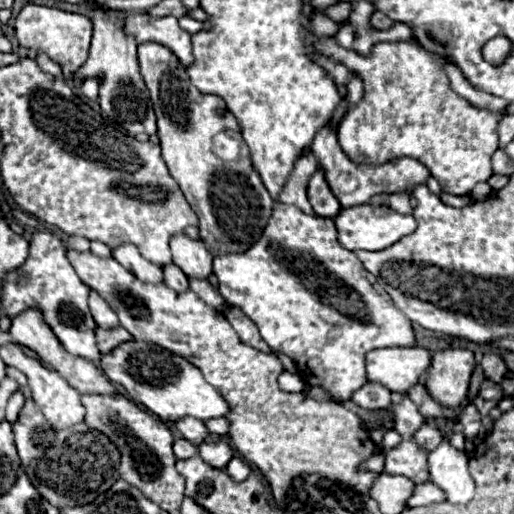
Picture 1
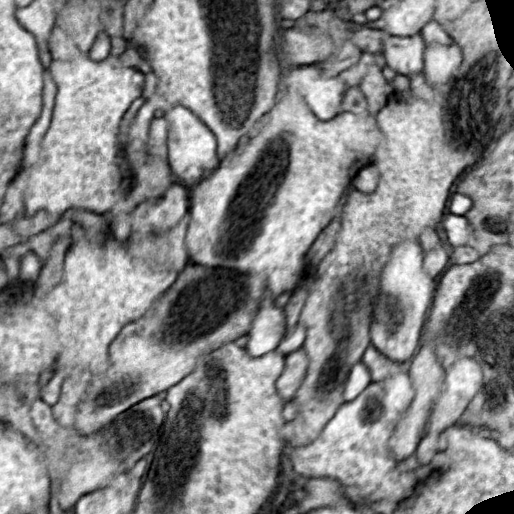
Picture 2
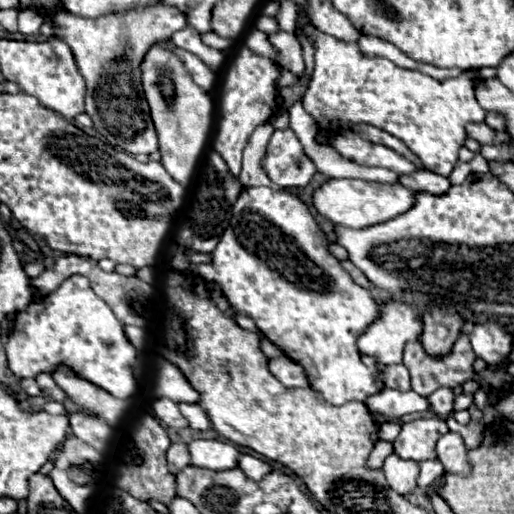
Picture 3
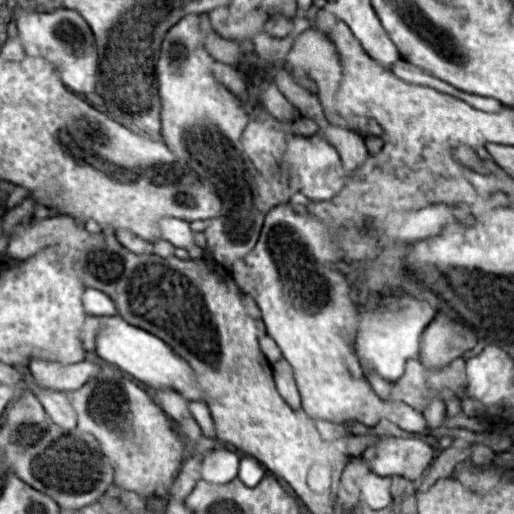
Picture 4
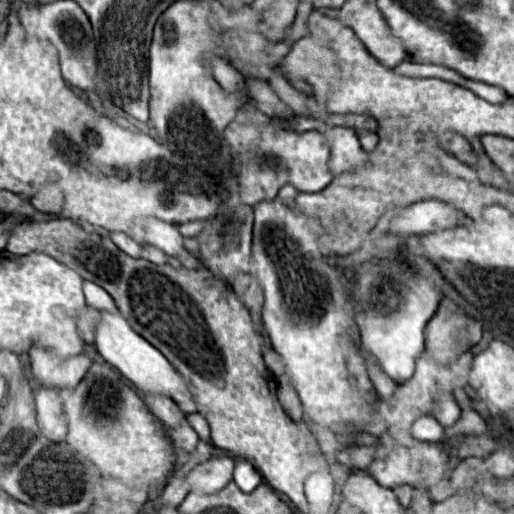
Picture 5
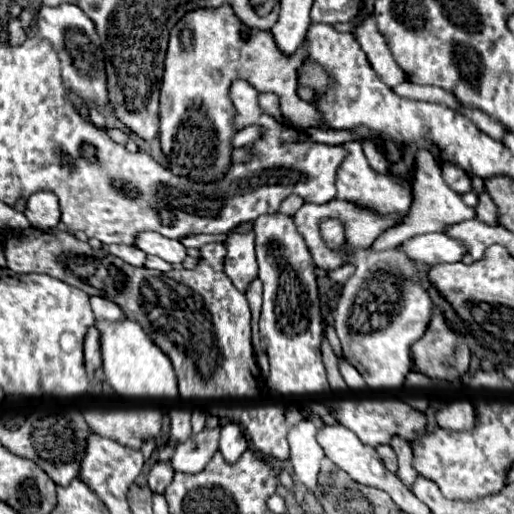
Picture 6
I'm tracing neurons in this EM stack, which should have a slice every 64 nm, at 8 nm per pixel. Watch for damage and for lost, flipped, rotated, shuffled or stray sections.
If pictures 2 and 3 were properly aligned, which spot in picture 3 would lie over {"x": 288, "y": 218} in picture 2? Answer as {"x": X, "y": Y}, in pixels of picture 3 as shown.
{"x": 252, "y": 277}

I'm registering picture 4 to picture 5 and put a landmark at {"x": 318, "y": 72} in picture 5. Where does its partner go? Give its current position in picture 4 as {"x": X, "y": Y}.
{"x": 318, "y": 66}

